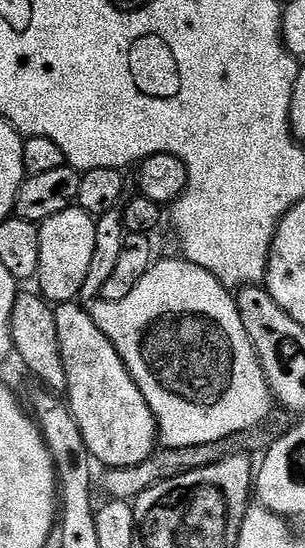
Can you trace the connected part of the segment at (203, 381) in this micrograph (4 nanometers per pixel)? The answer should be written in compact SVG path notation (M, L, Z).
M184 257L177 258L159 258L148 273L140 277L140 285L136 285L124 301L99 298L92 308L95 325L115 346L155 415L157 438L162 447L208 445L227 439L237 431L257 428L272 404L266 374L248 337L248 329L244 329L244 321L240 321L238 301L231 288L208 273L208 269L200 269L200 265L190 263Z

